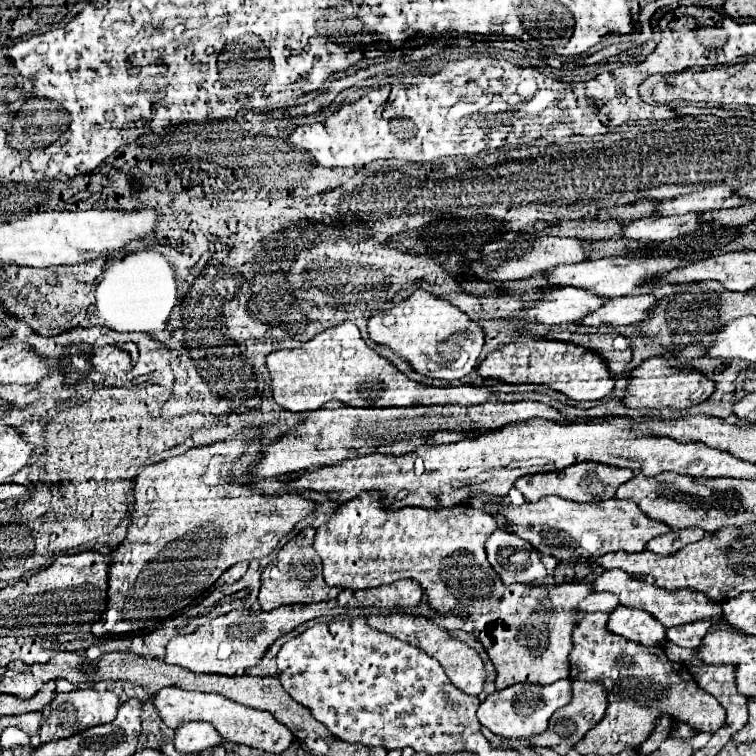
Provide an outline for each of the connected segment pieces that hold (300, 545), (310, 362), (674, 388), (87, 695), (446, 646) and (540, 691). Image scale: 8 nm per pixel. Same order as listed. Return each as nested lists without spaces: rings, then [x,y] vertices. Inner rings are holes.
[[[304,528],[286,546],[282,546],[276,558],[264,568],[262,588],[258,594],[262,610],[274,610],[282,604],[312,604],[312,602],[332,600],[342,592],[342,588],[330,588],[322,578],[322,562],[316,550],[312,548],[314,534],[316,534],[314,528]]]
[[[340,322],[300,348],[278,350],[266,358],[272,378],[272,396],[292,412],[316,410],[330,400],[340,400],[350,406],[432,406],[432,404],[482,404],[496,398],[496,392],[486,386],[460,384],[460,386],[432,386],[410,380],[388,358],[380,356],[366,344],[354,322]]]
[[[654,356],[644,360],[638,368],[630,372],[630,388],[622,402],[628,408],[658,408],[658,410],[664,406],[690,408],[708,400],[714,388],[716,388],[716,382],[708,380],[708,376],[704,376],[700,370],[676,368],[676,366],[670,366],[664,356]]]
[[[80,688],[80,690],[68,692],[68,694],[58,692],[50,706],[52,706],[52,712],[40,728],[40,740],[42,742],[70,738],[70,736],[74,736],[86,728],[112,722],[116,718],[116,712],[118,712],[118,696],[114,692],[98,692],[94,688],[84,688],[84,690]]]
[[[386,614],[386,616],[366,616],[366,622],[372,628],[386,632],[398,640],[404,640],[404,642],[424,650],[426,654],[434,656],[446,668],[450,682],[454,682],[460,690],[464,690],[468,694],[480,694],[484,690],[486,670],[484,670],[484,664],[482,664],[478,652],[474,652],[474,648],[468,646],[464,640],[450,636],[446,632],[446,628],[438,626],[434,620],[424,618],[424,616],[416,616],[416,614]]]
[[[558,680],[548,686],[540,684],[514,684],[494,694],[488,694],[478,708],[478,720],[490,732],[508,738],[528,738],[532,734],[544,732],[548,728],[548,718],[562,706],[570,702],[572,684],[570,680]]]

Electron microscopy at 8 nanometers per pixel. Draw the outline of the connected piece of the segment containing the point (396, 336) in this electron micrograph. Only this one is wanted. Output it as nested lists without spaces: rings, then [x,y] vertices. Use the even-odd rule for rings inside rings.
[[[416,288],[416,292],[398,306],[376,312],[368,320],[368,336],[376,344],[390,346],[394,352],[404,356],[416,372],[426,374],[428,370],[428,376],[448,382],[466,376],[476,366],[484,346],[482,328],[470,320],[466,312],[460,312],[460,308],[452,306],[442,296],[432,296],[422,288]]]

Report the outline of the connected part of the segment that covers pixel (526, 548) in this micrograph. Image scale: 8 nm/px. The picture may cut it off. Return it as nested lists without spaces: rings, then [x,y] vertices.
[[[496,530],[486,540],[486,552],[492,568],[504,584],[532,584],[546,576],[540,554],[522,538]]]

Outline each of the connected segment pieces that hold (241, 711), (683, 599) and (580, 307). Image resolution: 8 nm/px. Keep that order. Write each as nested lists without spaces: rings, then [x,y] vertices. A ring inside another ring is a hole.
[[[162,688],[154,700],[152,700],[154,708],[158,710],[160,720],[168,726],[168,728],[176,728],[182,722],[188,720],[206,720],[210,724],[214,724],[214,728],[222,734],[224,740],[228,742],[236,742],[236,744],[246,744],[252,748],[260,748],[264,752],[284,752],[294,736],[292,732],[276,722],[276,718],[272,718],[268,712],[262,710],[252,710],[248,706],[236,704],[220,694],[202,694],[202,692],[188,692],[188,690],[180,690],[180,688]]]
[[[620,570],[602,572],[594,582],[594,590],[612,592],[620,598],[622,606],[640,608],[640,610],[650,612],[664,628],[672,628],[672,626],[688,624],[688,622],[696,622],[696,620],[716,620],[716,622],[722,620],[722,604],[716,600],[708,600],[702,592],[688,592],[684,588],[668,592],[664,588],[656,588],[656,584],[646,584],[642,580],[634,580],[630,574],[620,572]]]
[[[554,288],[542,300],[534,302],[528,310],[510,314],[512,320],[540,322],[540,324],[570,324],[580,322],[584,316],[600,308],[606,298],[588,292],[586,288]]]

